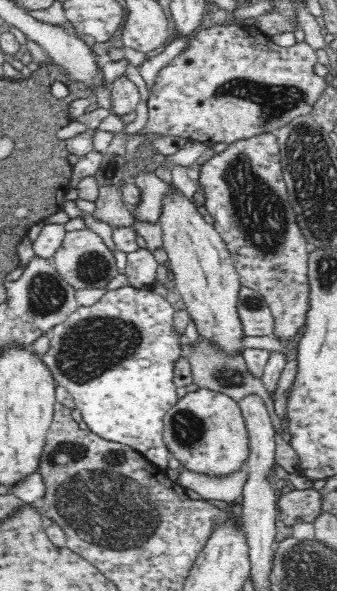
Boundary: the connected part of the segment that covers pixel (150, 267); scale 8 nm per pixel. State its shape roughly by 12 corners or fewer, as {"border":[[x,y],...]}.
{"border":[[147,248],[127,253],[125,274],[135,288],[150,287],[159,268]]}

